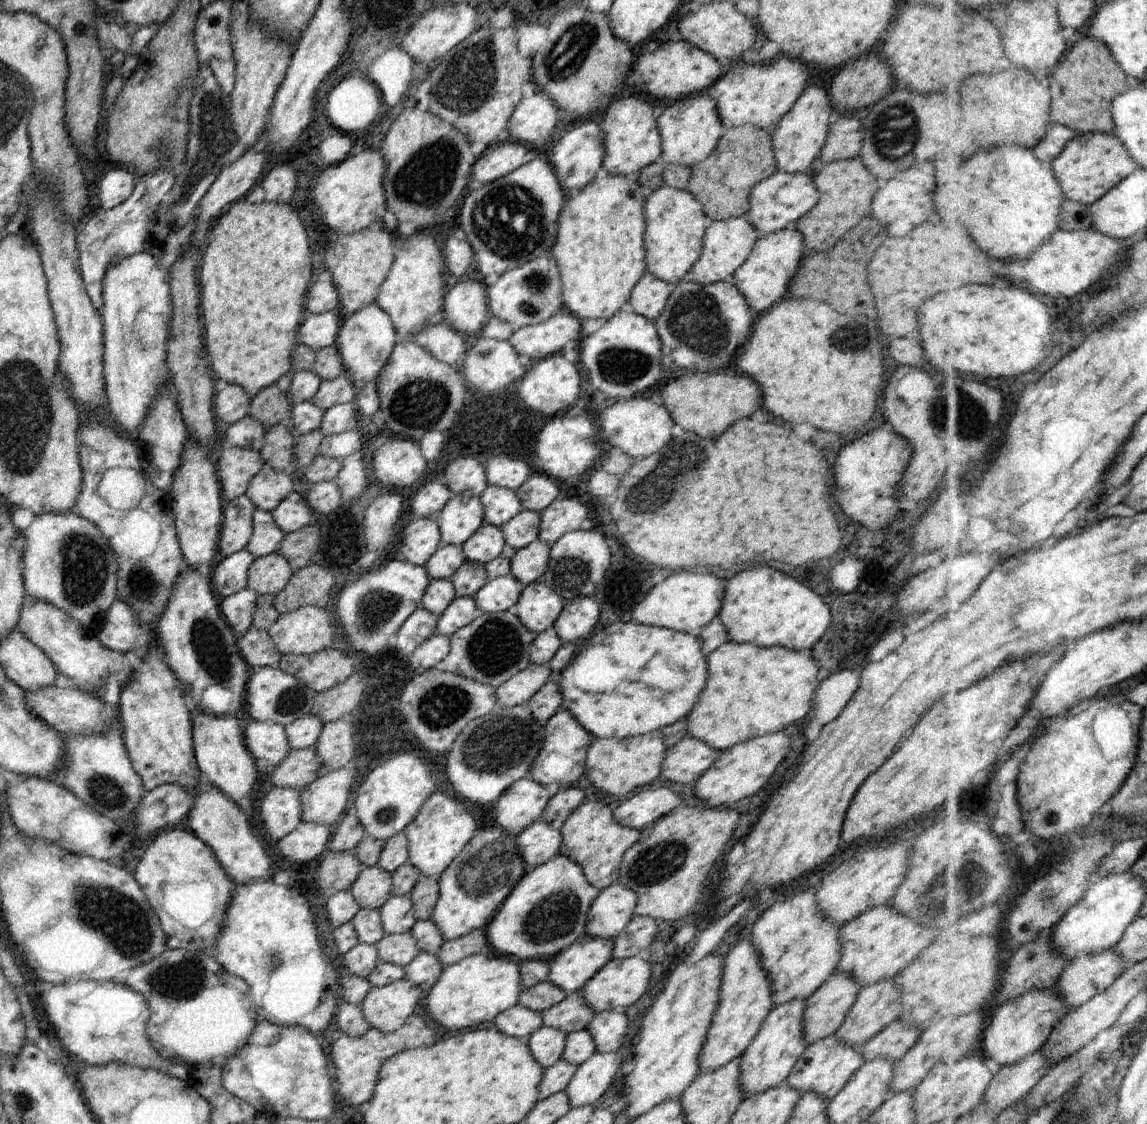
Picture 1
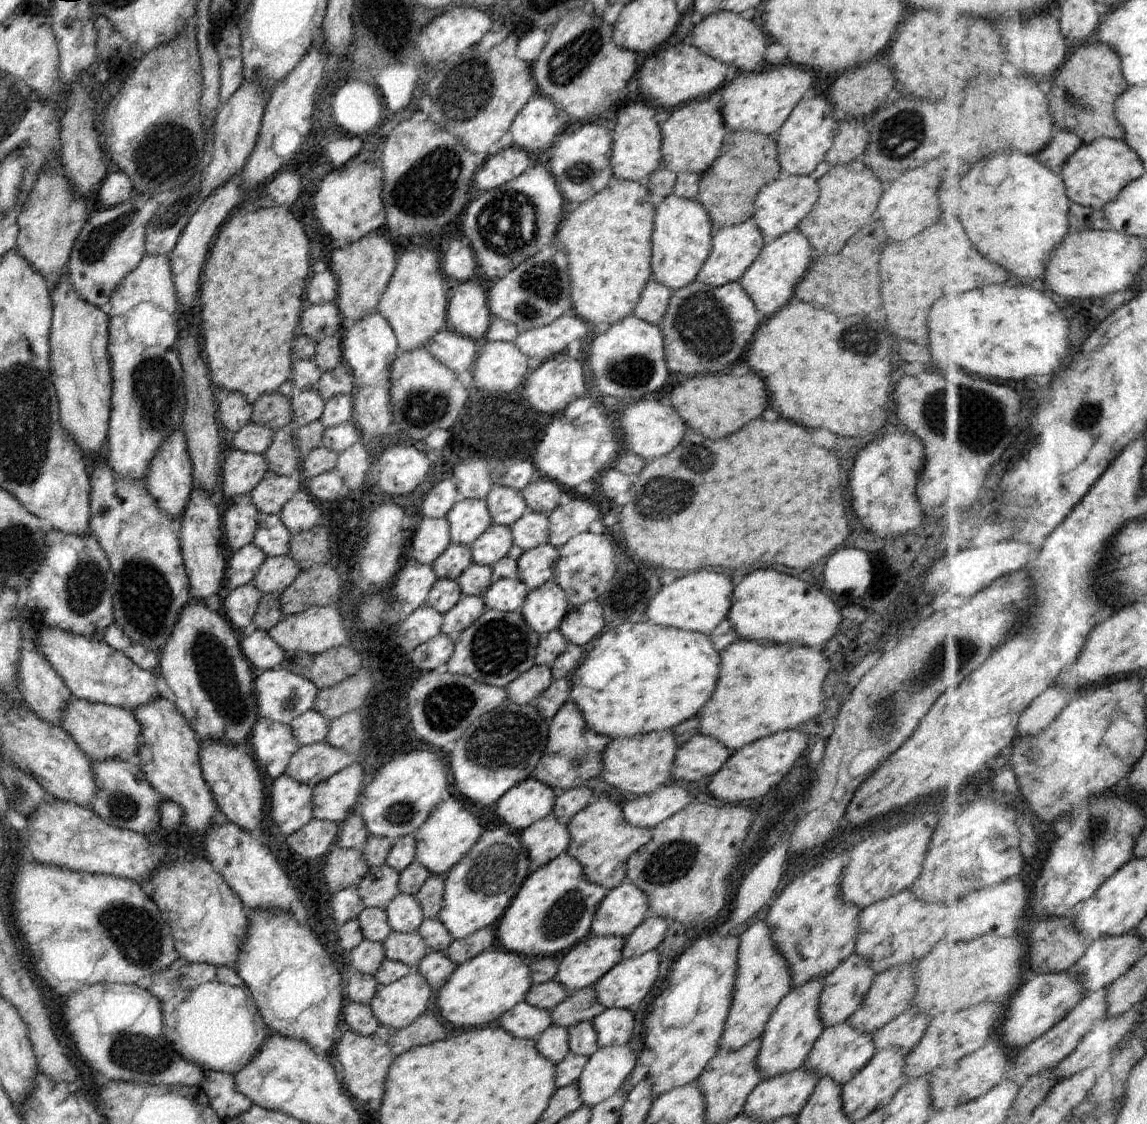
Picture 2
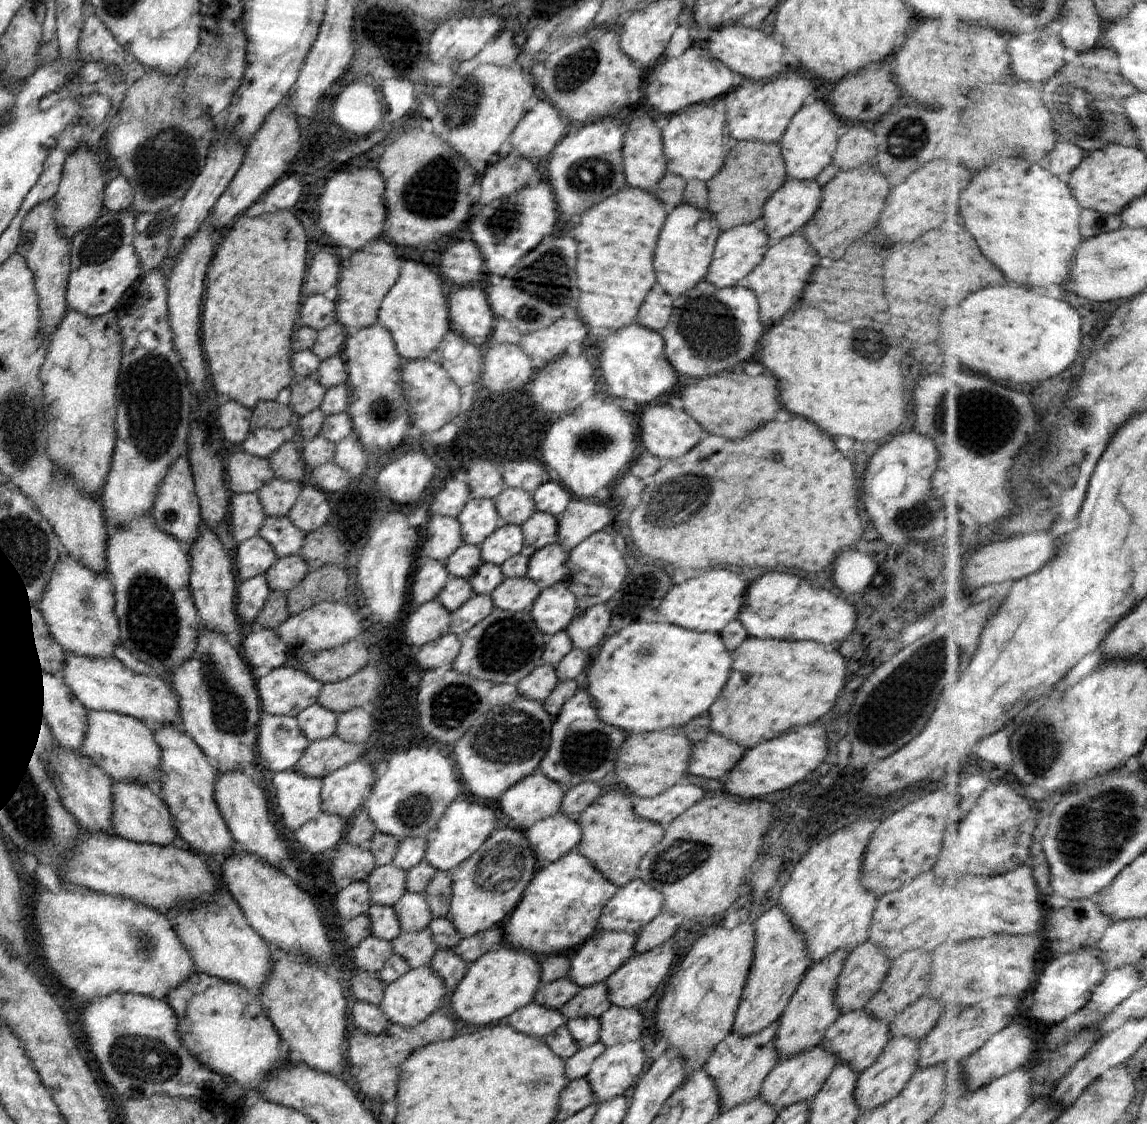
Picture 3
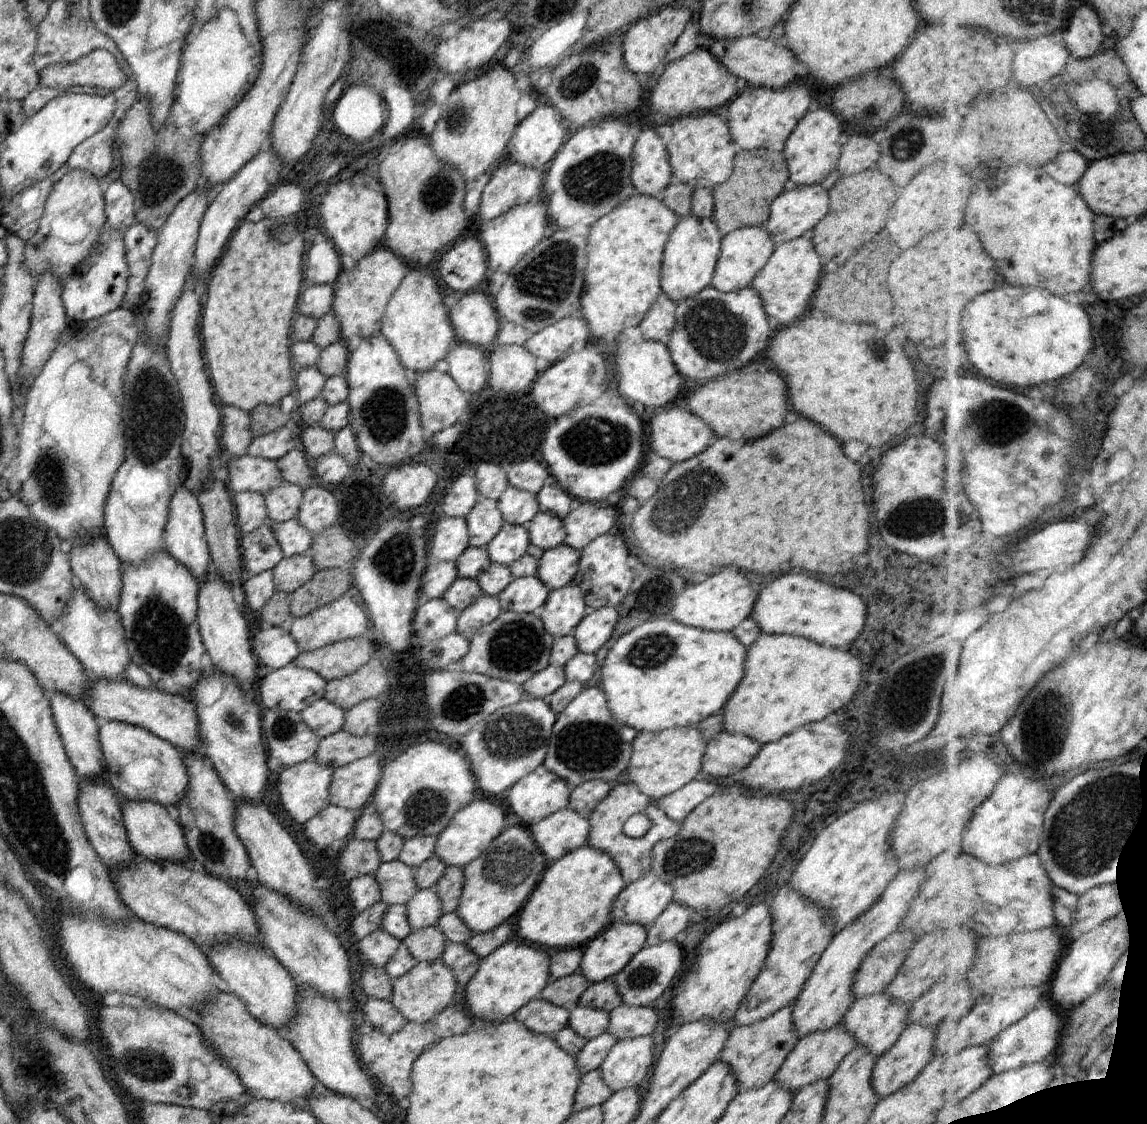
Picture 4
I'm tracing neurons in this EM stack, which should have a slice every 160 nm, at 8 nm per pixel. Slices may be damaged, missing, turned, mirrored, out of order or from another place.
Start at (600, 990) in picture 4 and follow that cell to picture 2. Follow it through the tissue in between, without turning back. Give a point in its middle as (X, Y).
(582, 1006)

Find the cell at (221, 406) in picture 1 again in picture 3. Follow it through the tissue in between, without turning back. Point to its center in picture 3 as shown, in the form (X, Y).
(234, 419)

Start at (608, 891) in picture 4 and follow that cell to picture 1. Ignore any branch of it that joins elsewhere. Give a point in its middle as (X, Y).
(547, 911)

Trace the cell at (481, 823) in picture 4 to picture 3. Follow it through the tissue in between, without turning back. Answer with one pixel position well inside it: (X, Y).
(460, 833)

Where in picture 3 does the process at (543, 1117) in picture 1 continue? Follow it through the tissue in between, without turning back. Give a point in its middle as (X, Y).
(578, 1096)

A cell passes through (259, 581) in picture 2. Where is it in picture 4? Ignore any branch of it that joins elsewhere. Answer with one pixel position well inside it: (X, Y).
(292, 572)

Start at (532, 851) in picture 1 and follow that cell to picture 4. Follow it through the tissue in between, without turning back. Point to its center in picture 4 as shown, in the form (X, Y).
(567, 830)

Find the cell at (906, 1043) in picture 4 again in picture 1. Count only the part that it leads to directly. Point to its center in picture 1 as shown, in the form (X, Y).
(865, 1092)

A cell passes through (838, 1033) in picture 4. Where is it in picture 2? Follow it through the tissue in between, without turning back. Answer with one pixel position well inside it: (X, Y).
(784, 1095)

